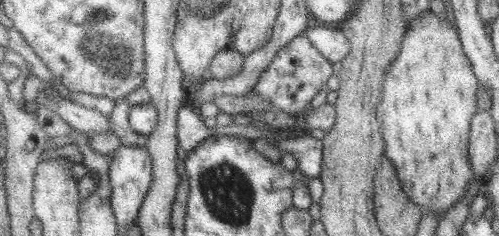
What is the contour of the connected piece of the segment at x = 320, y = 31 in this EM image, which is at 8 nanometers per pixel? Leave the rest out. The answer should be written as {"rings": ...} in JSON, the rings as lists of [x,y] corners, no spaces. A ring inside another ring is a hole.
{"rings":[[[313,23],[305,32],[309,34],[313,45],[331,63],[342,62],[351,53],[351,42],[341,28],[331,28],[325,23]]]}

